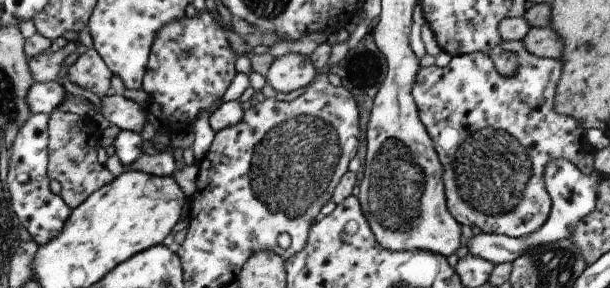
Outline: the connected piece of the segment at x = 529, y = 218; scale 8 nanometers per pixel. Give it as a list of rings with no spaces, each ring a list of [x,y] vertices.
[[[502,41],[501,47],[512,54],[515,54],[516,68],[509,77],[500,77],[499,72],[495,69],[493,62],[487,55],[475,52],[469,55],[460,55],[451,57],[449,63],[443,67],[430,65],[420,67],[415,74],[414,82],[411,88],[411,95],[416,105],[420,122],[424,125],[433,149],[438,154],[442,166],[444,166],[444,174],[442,174],[442,182],[444,182],[444,194],[446,194],[446,206],[454,220],[459,224],[465,224],[478,227],[482,233],[494,233],[497,235],[506,235],[507,237],[524,238],[530,233],[540,228],[544,221],[548,218],[549,201],[548,193],[543,183],[543,166],[552,159],[569,160],[582,174],[589,175],[593,170],[593,152],[591,144],[585,139],[585,130],[576,124],[576,121],[569,116],[557,113],[553,108],[553,96],[555,95],[555,86],[561,73],[561,62],[557,59],[544,59],[535,57],[529,53],[520,41]]]

